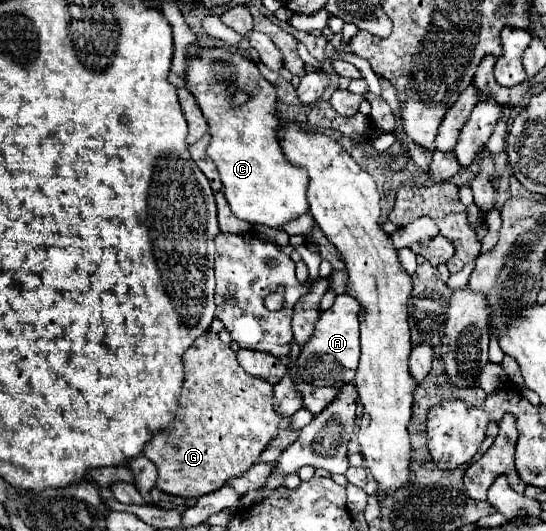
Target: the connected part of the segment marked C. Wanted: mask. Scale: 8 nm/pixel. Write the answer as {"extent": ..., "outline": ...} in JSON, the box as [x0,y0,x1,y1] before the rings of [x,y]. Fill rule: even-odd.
{"extent":[185,48,309,230],"outline":[[[201,48],[199,54],[199,60],[189,60],[185,82],[209,122],[213,138],[207,154],[217,164],[231,212],[249,224],[281,230],[287,222],[305,214],[309,202],[305,198],[307,180],[301,180],[297,174],[299,168],[291,166],[275,138],[275,126],[279,122],[275,116],[275,86],[243,54],[233,54],[223,48]],[[235,90],[253,94],[253,98],[243,106],[231,106],[227,94]]]}

